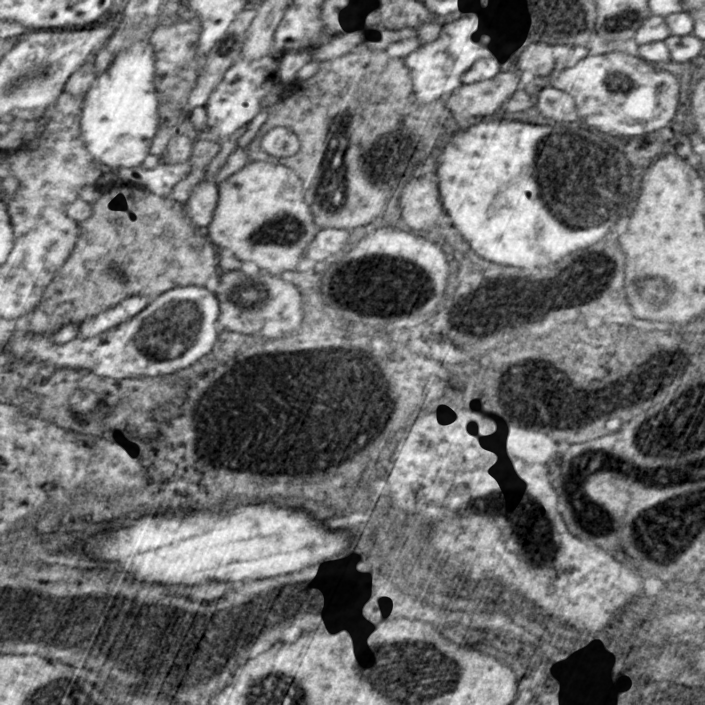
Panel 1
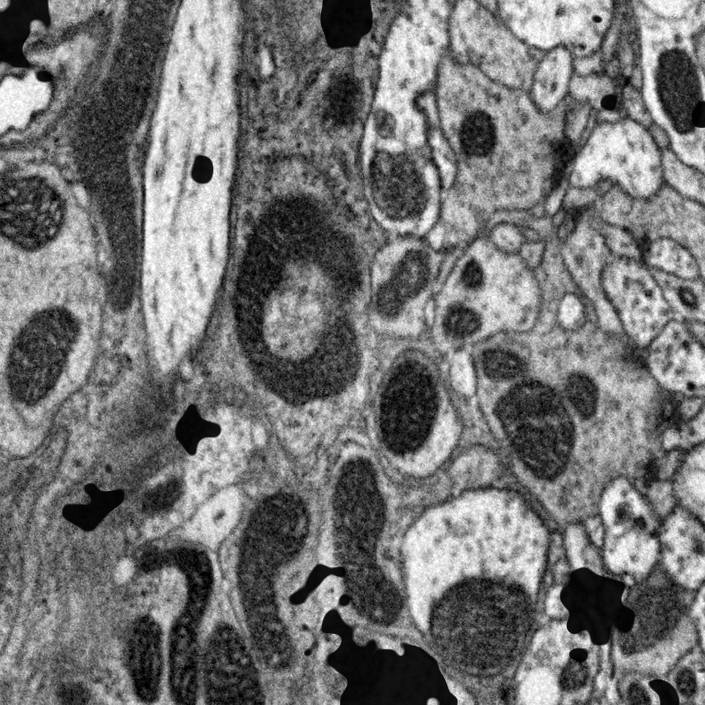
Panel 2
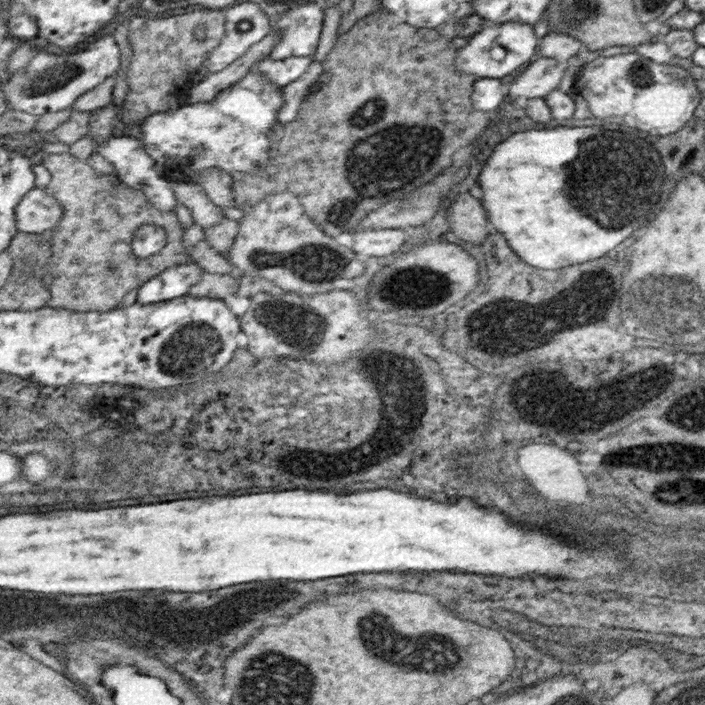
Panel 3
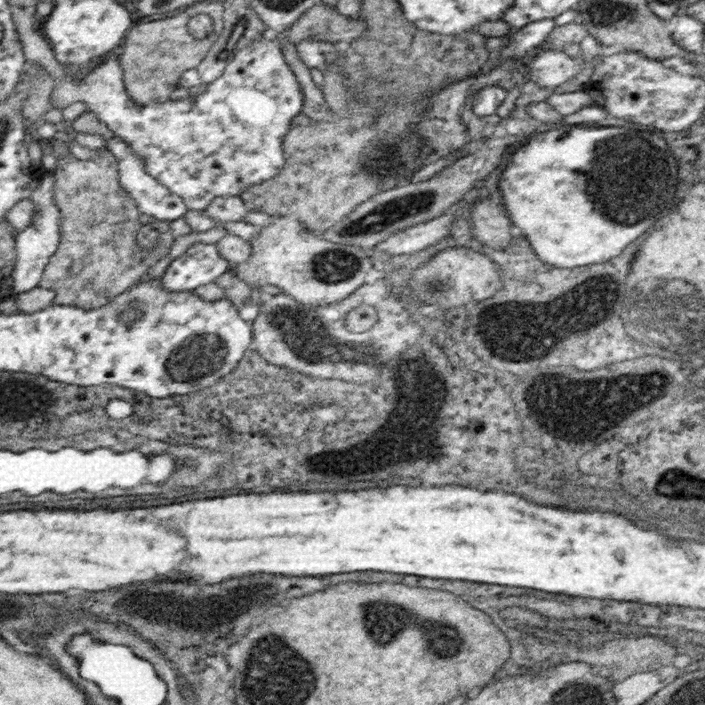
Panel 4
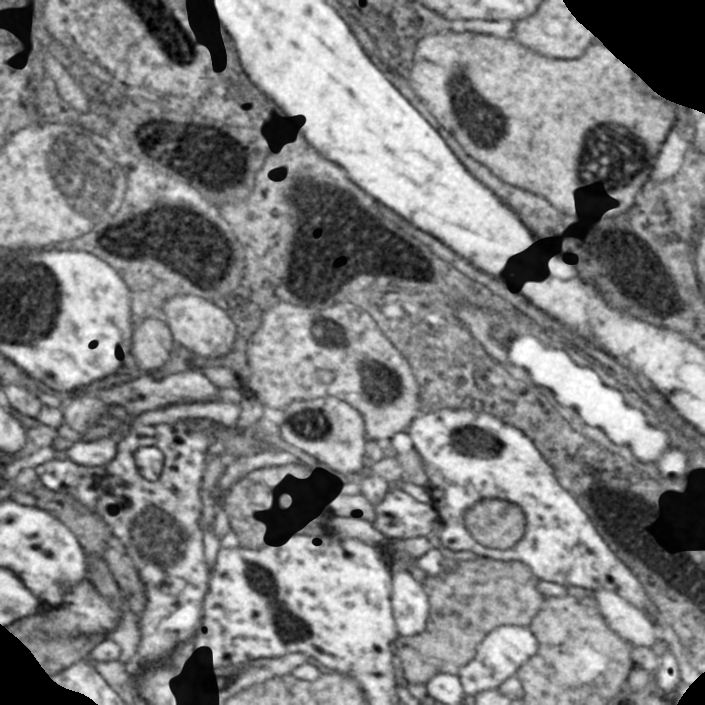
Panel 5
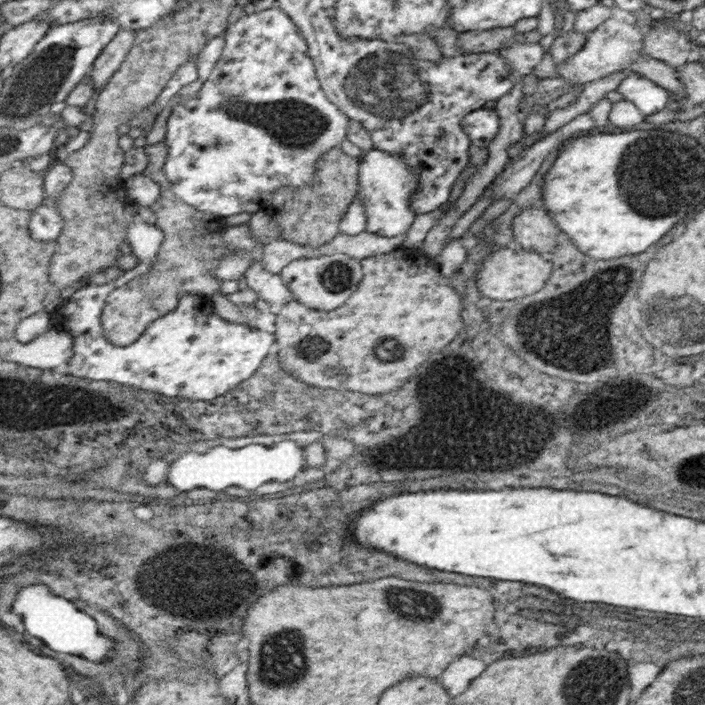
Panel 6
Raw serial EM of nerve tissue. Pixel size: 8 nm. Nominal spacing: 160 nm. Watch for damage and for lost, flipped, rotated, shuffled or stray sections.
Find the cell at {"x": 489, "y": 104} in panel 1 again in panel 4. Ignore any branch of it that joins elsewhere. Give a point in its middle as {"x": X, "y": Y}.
{"x": 551, "y": 68}

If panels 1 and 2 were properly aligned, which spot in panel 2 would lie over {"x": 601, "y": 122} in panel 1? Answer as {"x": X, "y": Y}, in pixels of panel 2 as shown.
{"x": 535, "y": 638}

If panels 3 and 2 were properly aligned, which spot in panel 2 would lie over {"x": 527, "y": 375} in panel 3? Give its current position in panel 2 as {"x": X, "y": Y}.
{"x": 299, "y": 520}

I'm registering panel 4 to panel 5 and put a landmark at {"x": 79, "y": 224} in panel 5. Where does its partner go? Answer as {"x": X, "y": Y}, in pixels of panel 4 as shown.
{"x": 645, "y": 276}

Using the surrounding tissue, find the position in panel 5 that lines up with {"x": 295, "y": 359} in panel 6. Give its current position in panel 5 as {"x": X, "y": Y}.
{"x": 401, "y": 384}

